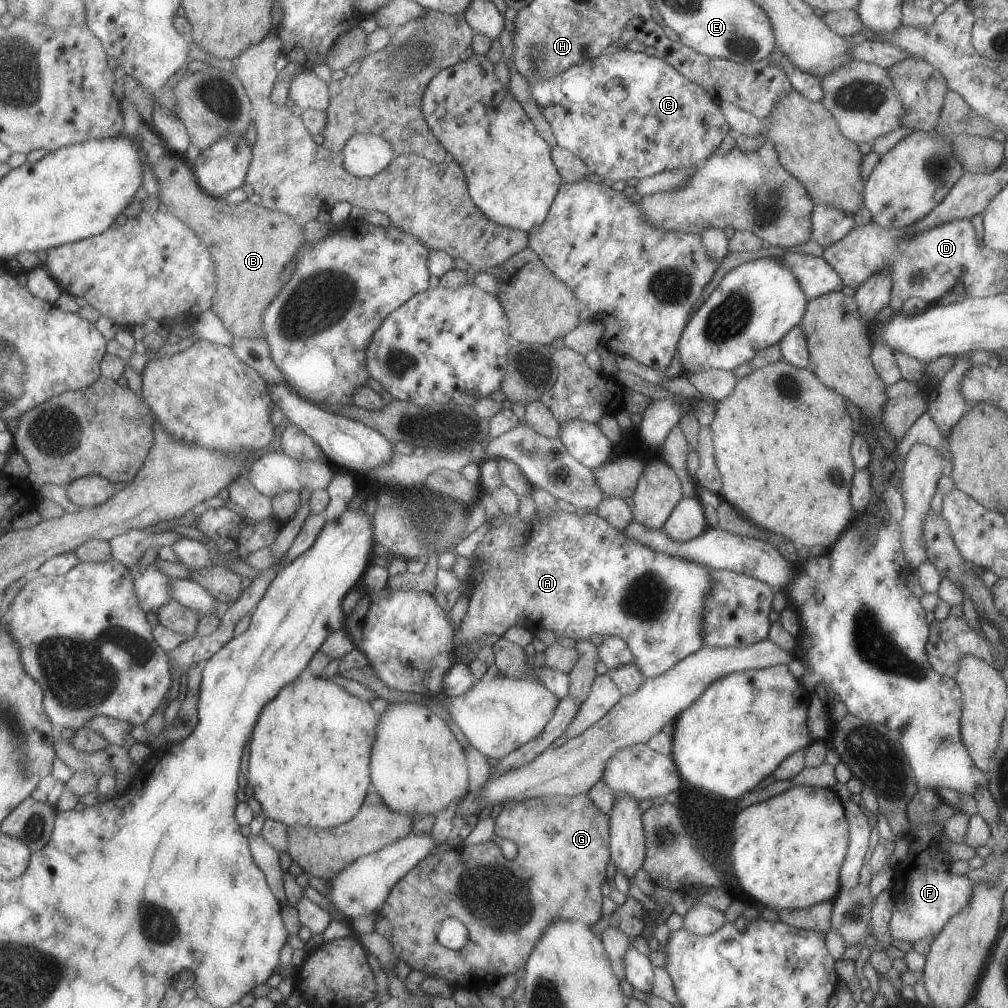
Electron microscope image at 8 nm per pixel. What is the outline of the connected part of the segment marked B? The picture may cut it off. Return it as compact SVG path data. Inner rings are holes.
M163 156L153 161L156 177L160 180L162 189L159 194L162 203L168 211L185 221L199 236L202 236L211 249L217 254L219 272L219 292L213 303L213 310L219 314L226 329L237 337L265 338L263 312L275 300L275 294L281 292L283 282L281 274L285 266L294 260L295 253L307 241L304 227L287 213L271 210L263 204L254 204L249 200L240 203L227 203L222 197L214 197L200 184L193 165L189 166L179 156Z

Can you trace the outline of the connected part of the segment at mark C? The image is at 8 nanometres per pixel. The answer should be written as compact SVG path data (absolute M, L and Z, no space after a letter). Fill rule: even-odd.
M628 49L616 51L610 55L597 56L596 59L585 60L576 67L571 67L568 71L559 73L556 77L543 78L541 81L530 83L533 96L543 111L545 118L549 120L554 128L558 146L569 149L573 154L585 161L585 166L589 173L597 174L601 182L615 183L616 181L639 180L651 175L673 169L697 166L718 148L719 142L725 138L725 134L730 130L727 121L721 112L720 106L708 95L708 92L698 84L687 80L679 74L669 63L659 57L650 57L647 53L635 52Z

